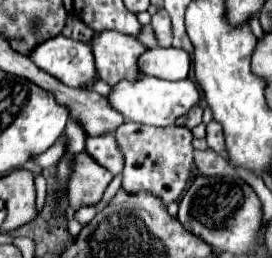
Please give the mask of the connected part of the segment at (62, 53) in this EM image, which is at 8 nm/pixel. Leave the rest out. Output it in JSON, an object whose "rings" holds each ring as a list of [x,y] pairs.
{"rings":[[[60,34],[34,48],[30,58],[38,68],[52,74],[66,86],[84,88],[96,82],[94,54],[92,46],[86,42]]]}

